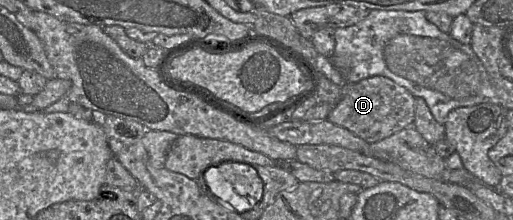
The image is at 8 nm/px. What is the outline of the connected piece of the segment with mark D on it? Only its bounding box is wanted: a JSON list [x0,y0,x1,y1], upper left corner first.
[327,76,415,144]

